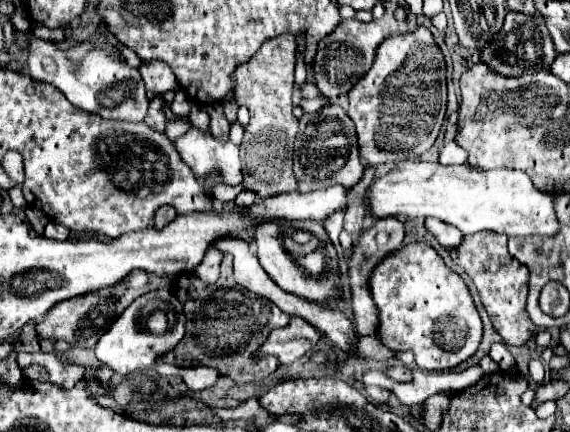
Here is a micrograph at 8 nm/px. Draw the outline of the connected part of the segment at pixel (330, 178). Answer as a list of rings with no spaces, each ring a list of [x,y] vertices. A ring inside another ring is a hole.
[[[338,104],[322,106],[320,112],[304,114],[300,118],[300,132],[294,144],[294,176],[300,190],[316,190],[322,186],[342,184],[356,186],[364,174],[364,162],[358,154],[358,138],[354,122],[348,118],[346,110]]]

